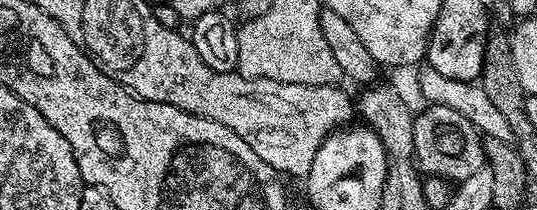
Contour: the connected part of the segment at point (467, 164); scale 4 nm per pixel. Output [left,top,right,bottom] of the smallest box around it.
[413,104,485,182]

